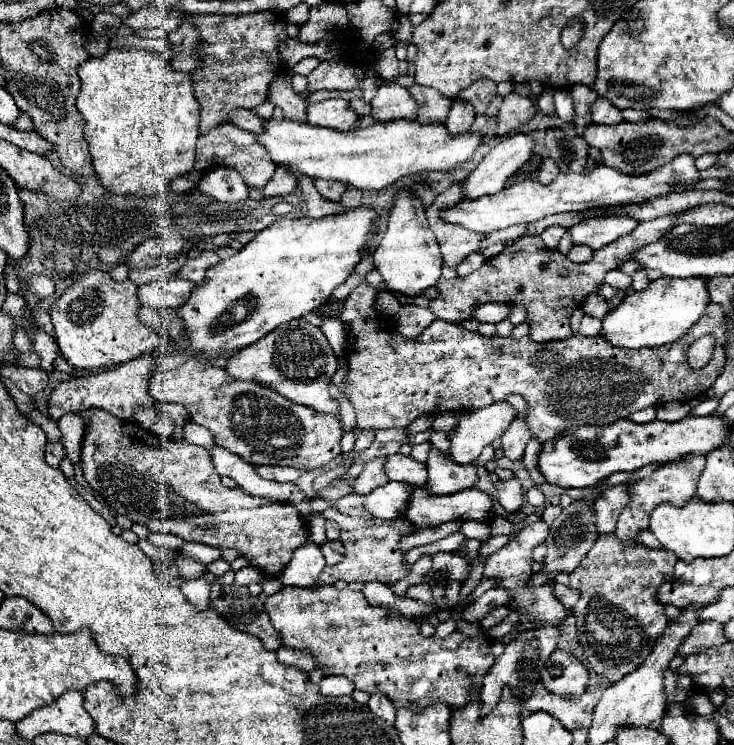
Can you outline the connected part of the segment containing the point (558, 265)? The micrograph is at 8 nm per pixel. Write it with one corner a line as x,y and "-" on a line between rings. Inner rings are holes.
669,212
667,216
661,216
651,222
641,222
635,232
619,238
615,244
609,244
609,248
603,248
593,254
593,258
585,264
571,262
567,256
559,252
547,252
543,248
543,242
539,236
523,236
515,244
507,246
501,254
487,260
483,268
469,274
467,278
457,280
439,280
439,296
433,298
431,310
437,318
443,318
447,322
461,324
463,320
469,320
475,306
483,302
501,302
501,304
517,304
523,306
529,314
529,338
537,342
549,342
549,340
561,340
571,336
569,318
571,314
581,308
587,300
587,296
597,294
599,286
605,282
605,274
609,270
619,268
621,264
629,262
637,250
641,250
647,244
657,242
663,234
671,232
677,226
677,218
681,212

